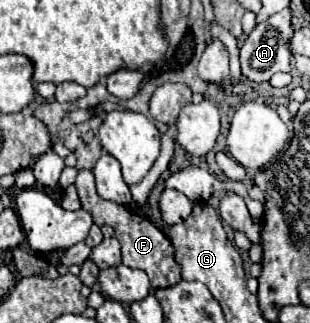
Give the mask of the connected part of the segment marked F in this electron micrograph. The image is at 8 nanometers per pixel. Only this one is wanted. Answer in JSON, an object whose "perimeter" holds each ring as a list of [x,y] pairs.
{"perimeter":[[[81,169],[77,173],[75,187],[79,191],[81,209],[85,209],[93,217],[93,223],[99,225],[99,227],[111,225],[115,229],[115,237],[121,243],[121,251],[123,251],[123,263],[127,267],[143,269],[149,275],[153,289],[157,289],[157,287],[171,287],[171,285],[179,283],[179,279],[181,279],[181,267],[175,261],[175,247],[171,245],[169,237],[165,237],[147,217],[133,213],[125,205],[117,205],[117,203],[111,203],[111,201],[101,199],[97,195],[97,191],[95,191],[93,171]]]}

